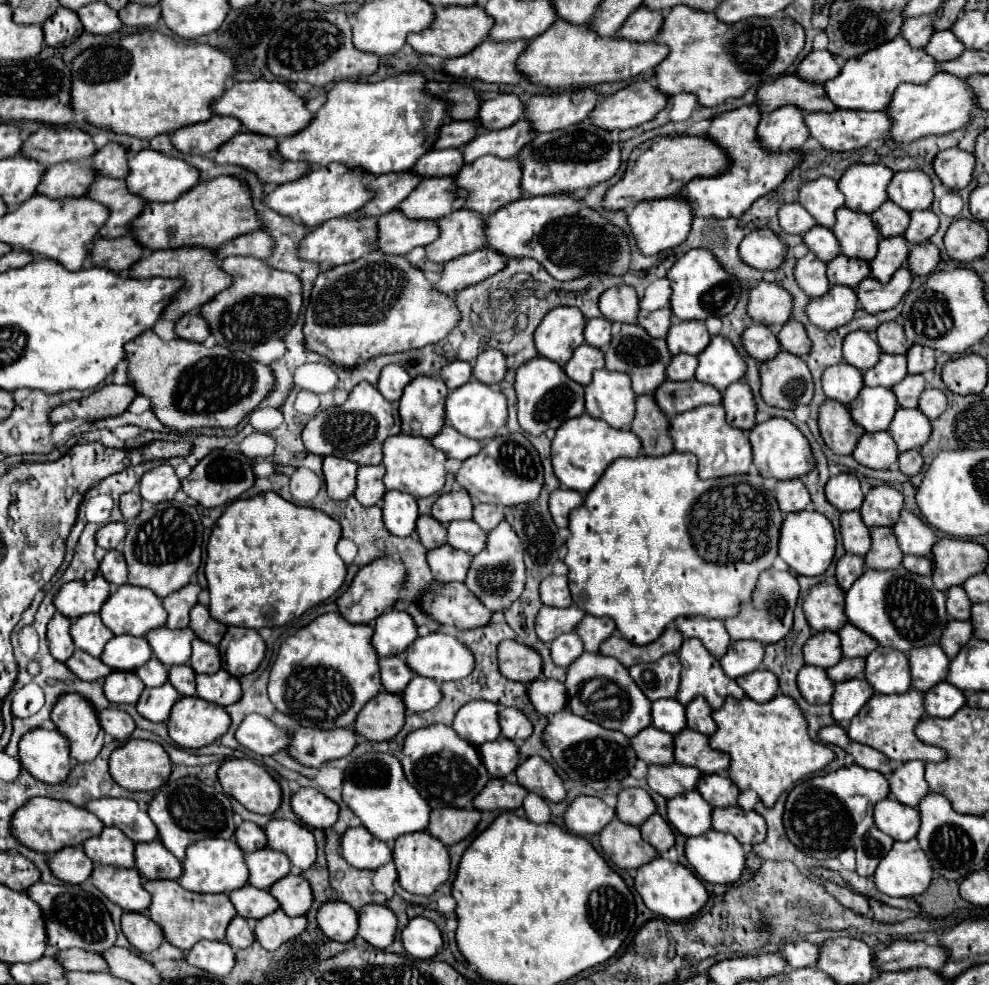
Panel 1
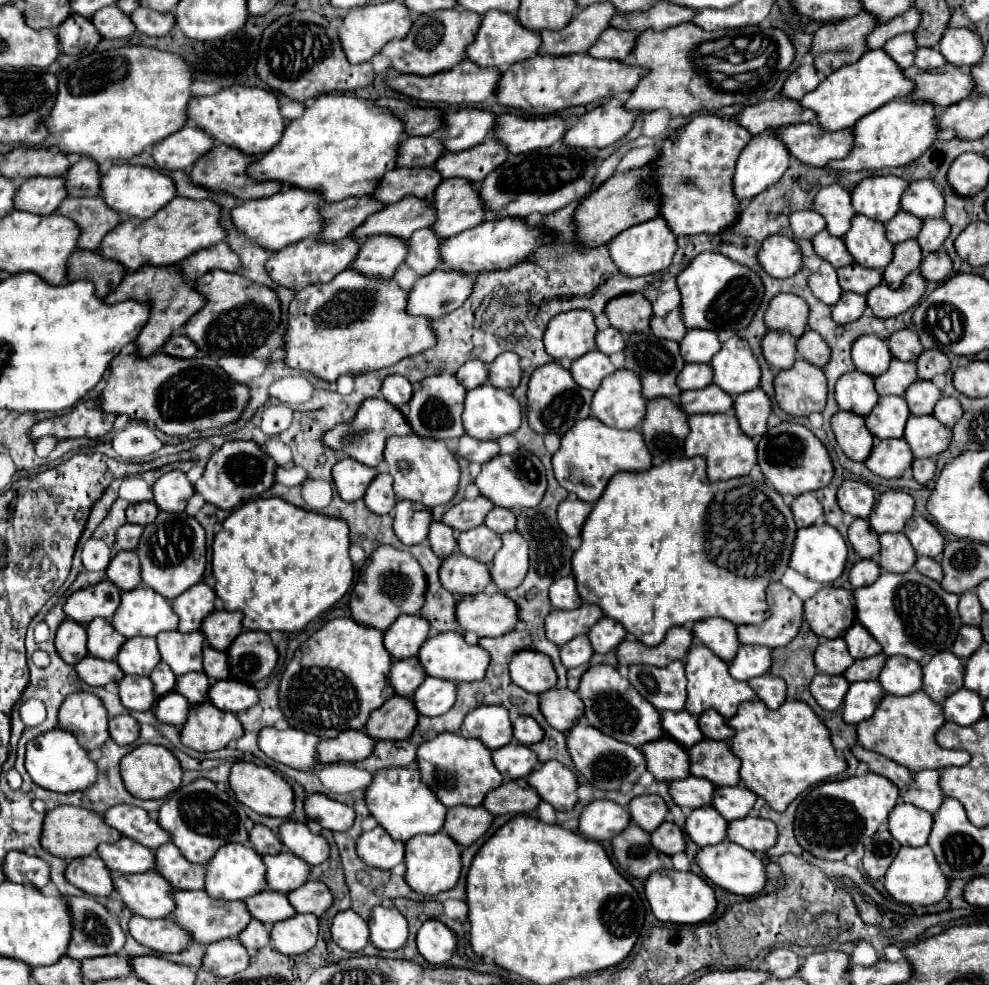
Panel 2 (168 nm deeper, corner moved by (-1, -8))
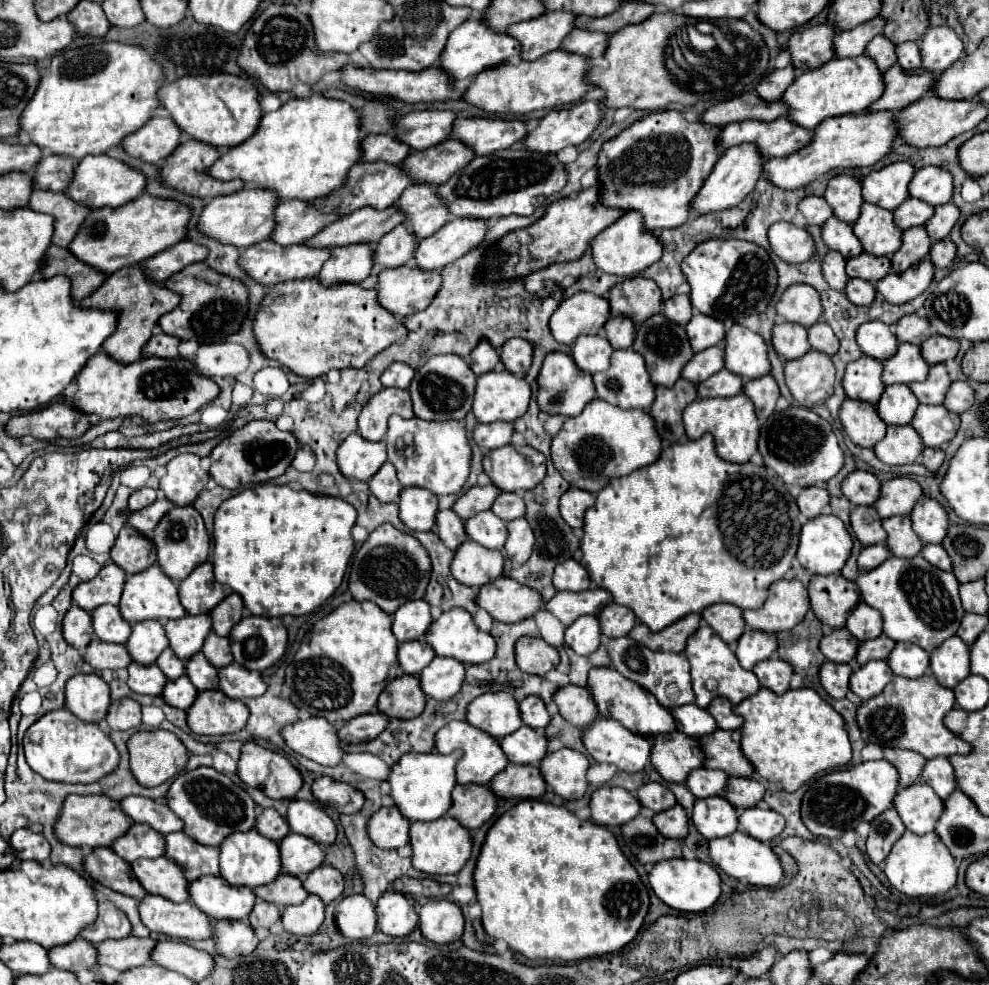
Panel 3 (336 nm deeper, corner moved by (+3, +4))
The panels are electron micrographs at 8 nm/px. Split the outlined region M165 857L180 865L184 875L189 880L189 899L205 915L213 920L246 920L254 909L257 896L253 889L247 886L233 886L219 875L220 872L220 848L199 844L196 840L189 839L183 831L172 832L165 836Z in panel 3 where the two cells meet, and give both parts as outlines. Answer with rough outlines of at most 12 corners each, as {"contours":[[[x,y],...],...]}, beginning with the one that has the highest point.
{"contours":[[[183,831],[165,836],[165,857],[191,883],[219,875],[220,848]],[[220,875],[189,884],[189,899],[213,920],[246,920],[257,896]]]}

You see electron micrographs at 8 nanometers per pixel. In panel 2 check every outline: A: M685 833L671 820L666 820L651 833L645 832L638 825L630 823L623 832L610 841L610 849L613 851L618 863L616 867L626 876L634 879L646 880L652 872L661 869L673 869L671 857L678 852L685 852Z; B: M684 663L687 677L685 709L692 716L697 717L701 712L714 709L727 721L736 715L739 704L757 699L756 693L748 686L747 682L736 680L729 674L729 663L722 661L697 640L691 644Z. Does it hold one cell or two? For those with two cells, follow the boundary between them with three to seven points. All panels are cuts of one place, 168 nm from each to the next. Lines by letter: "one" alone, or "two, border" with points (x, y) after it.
A: two, border (650, 833), (649, 840), (651, 844), (658, 851), (666, 853), (670, 857)
B: one

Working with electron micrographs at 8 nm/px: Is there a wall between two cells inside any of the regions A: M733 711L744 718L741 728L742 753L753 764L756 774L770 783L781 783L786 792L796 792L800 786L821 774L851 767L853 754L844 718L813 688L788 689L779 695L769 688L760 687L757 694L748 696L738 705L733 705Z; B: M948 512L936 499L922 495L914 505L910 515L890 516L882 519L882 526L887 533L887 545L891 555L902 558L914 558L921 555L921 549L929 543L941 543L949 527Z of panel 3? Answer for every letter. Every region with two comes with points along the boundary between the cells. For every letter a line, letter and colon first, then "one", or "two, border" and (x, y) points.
A: one
B: two, border (910, 515), (912, 529), (925, 544)

